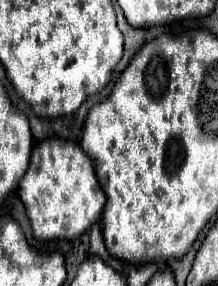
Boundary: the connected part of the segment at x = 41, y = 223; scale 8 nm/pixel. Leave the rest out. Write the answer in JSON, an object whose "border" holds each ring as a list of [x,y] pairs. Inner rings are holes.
{"border":[[[57,137],[33,147],[29,169],[19,183],[19,197],[25,205],[33,237],[39,241],[77,239],[101,219],[105,207],[105,193],[95,177],[93,161],[77,143]]]}

